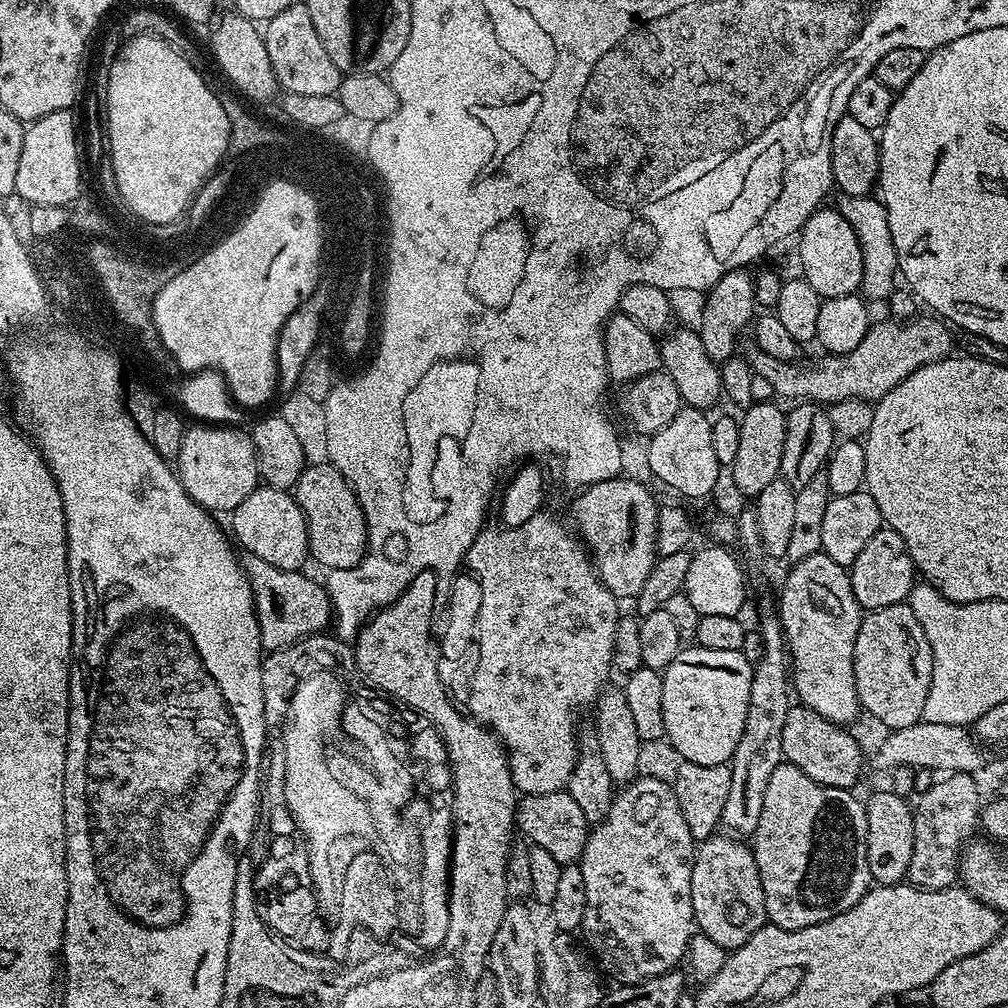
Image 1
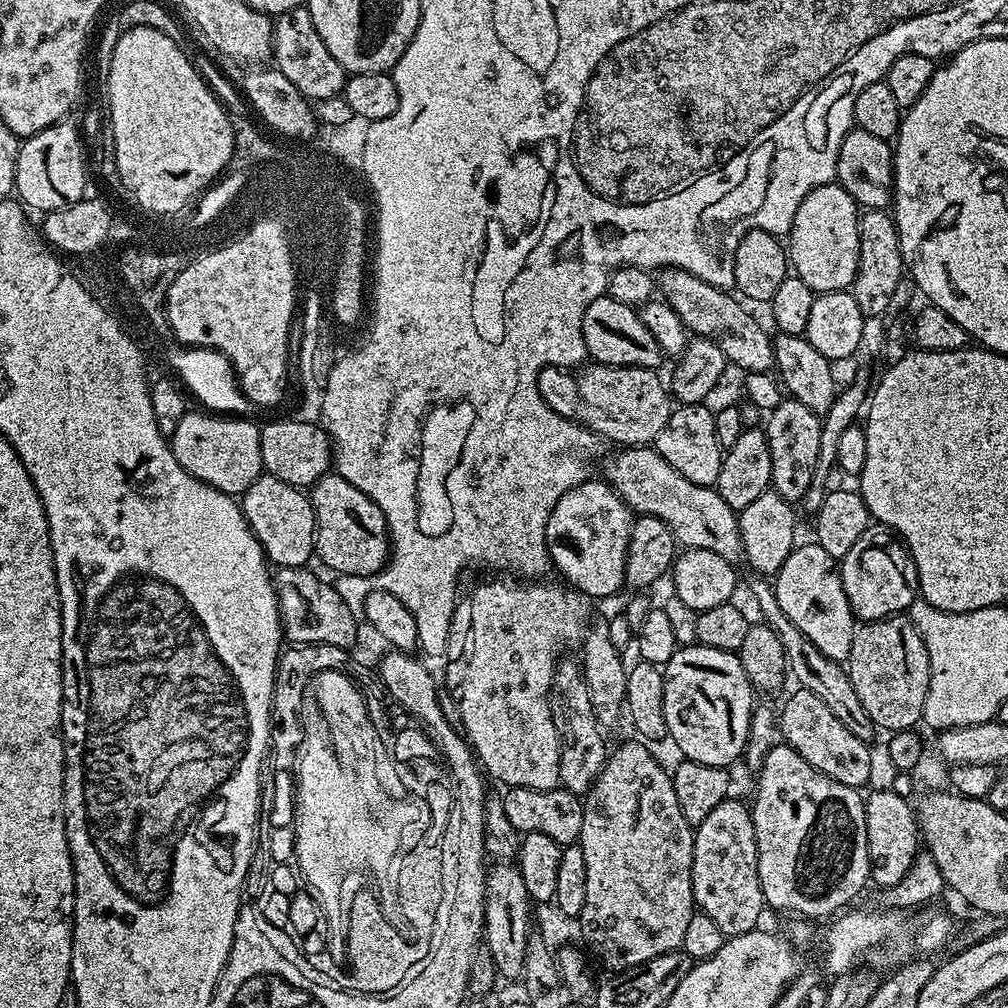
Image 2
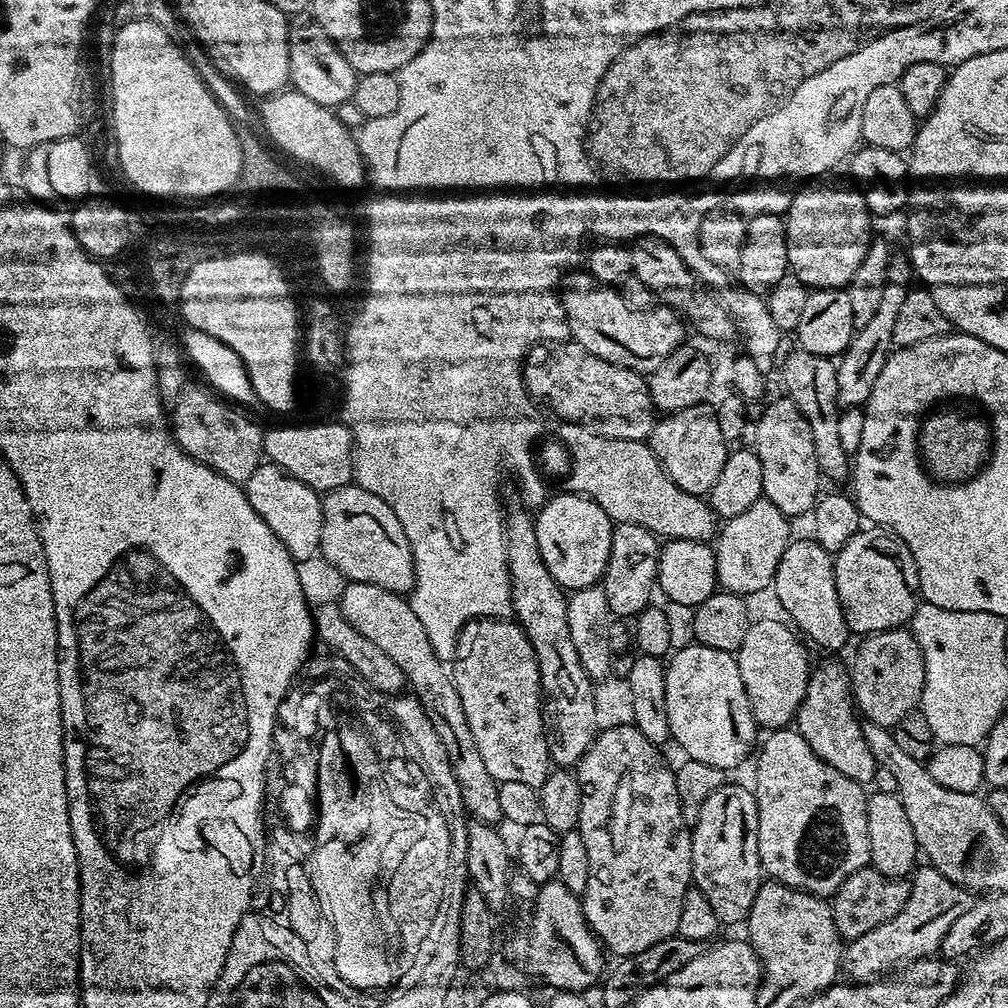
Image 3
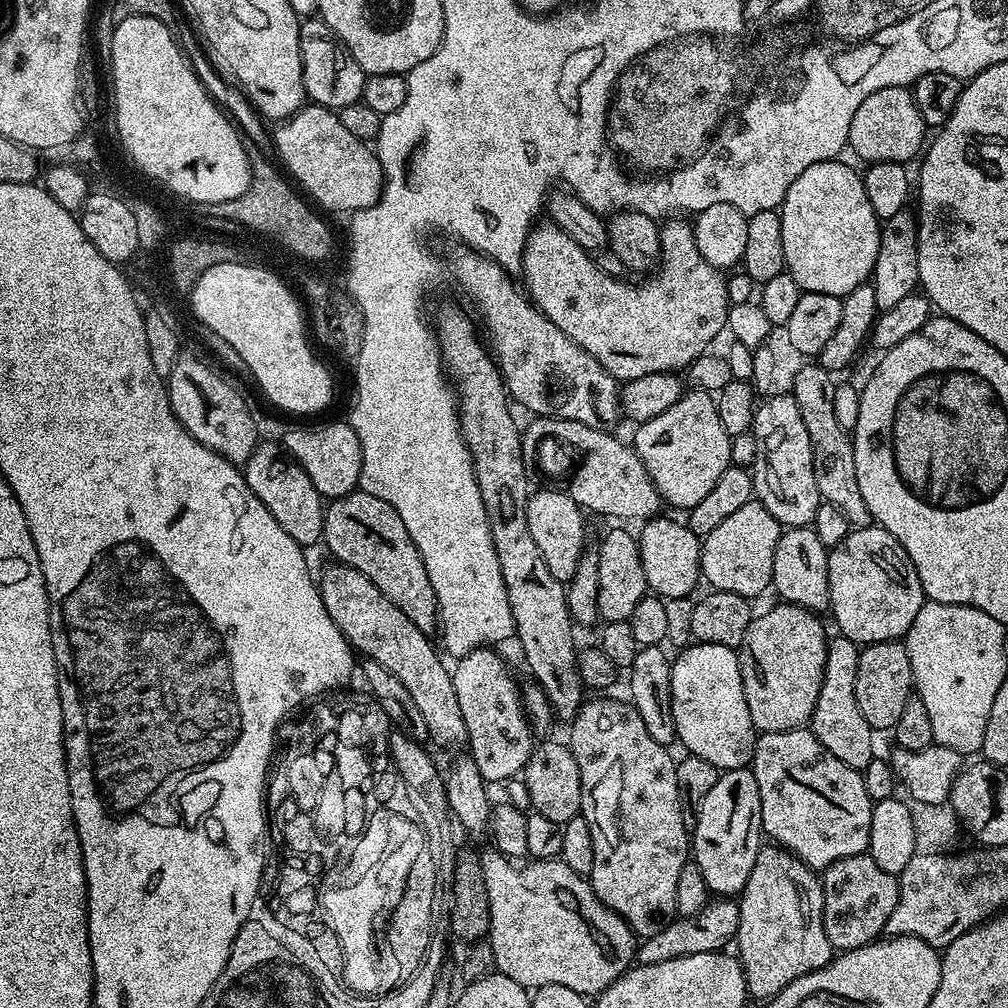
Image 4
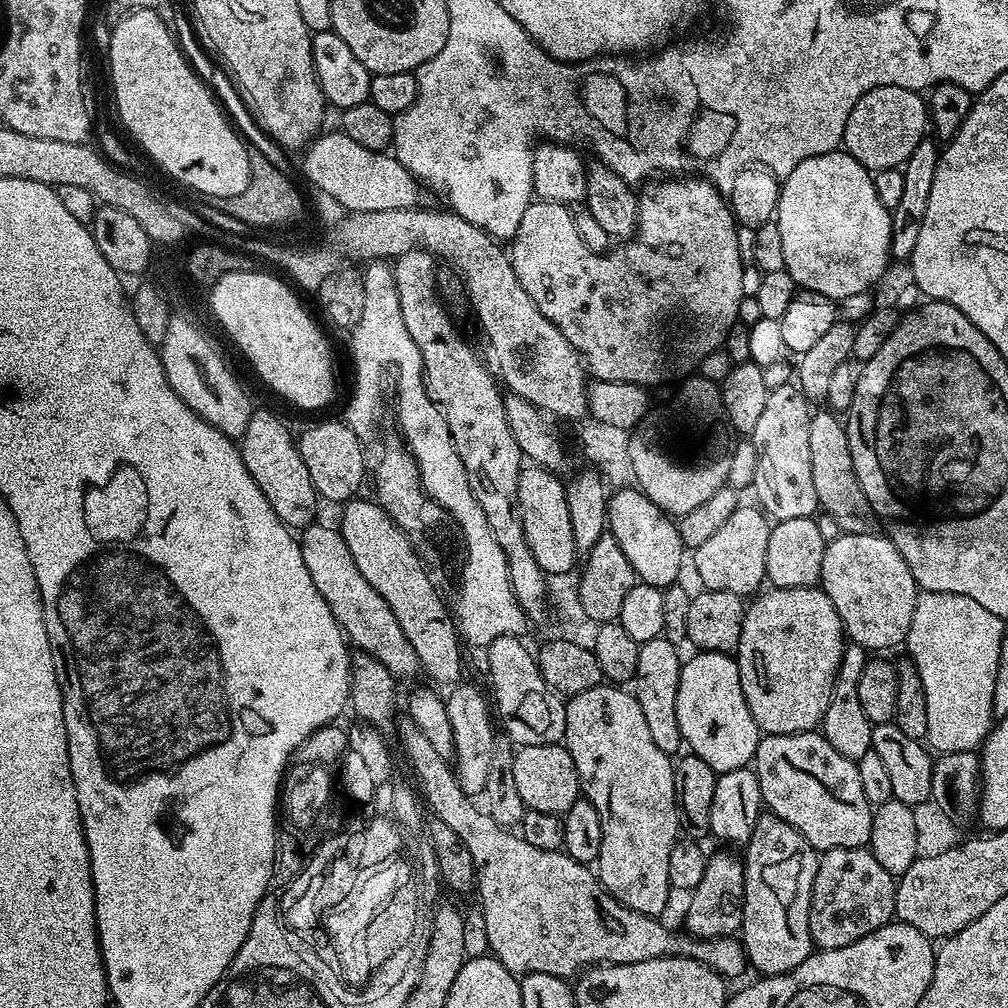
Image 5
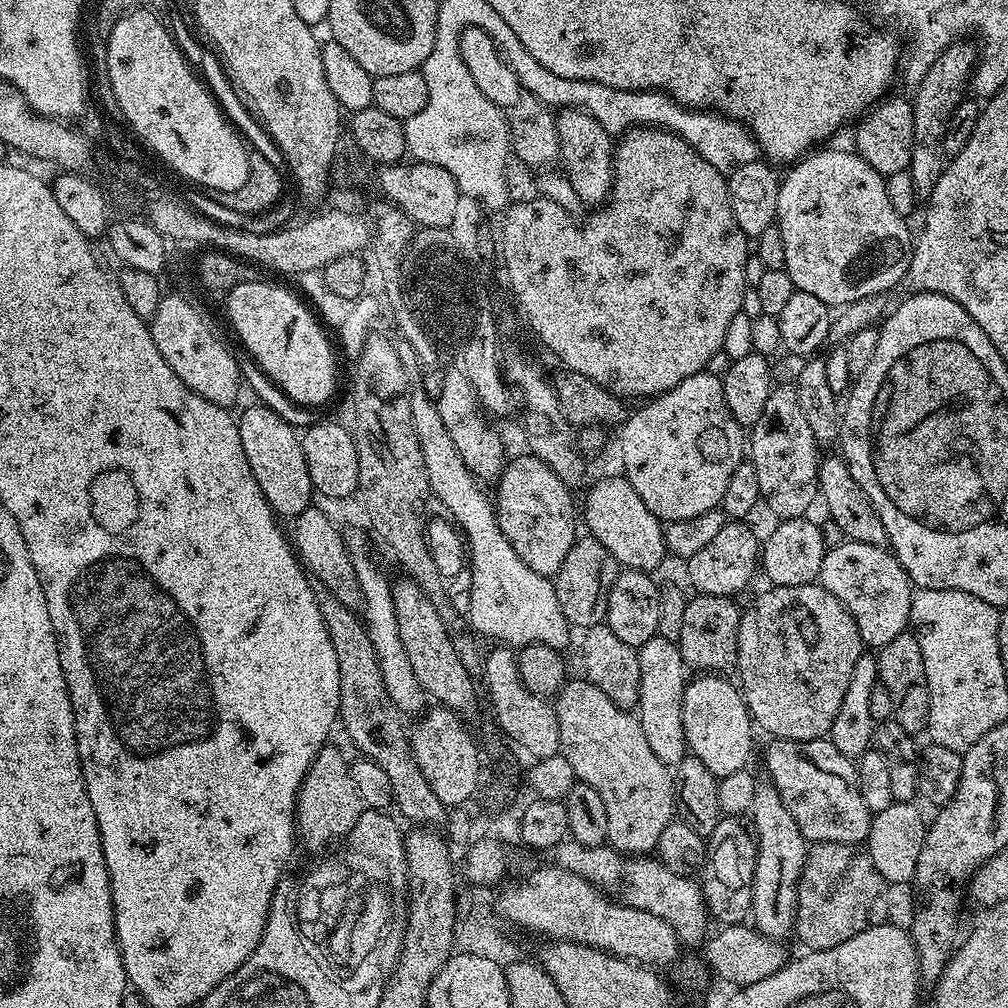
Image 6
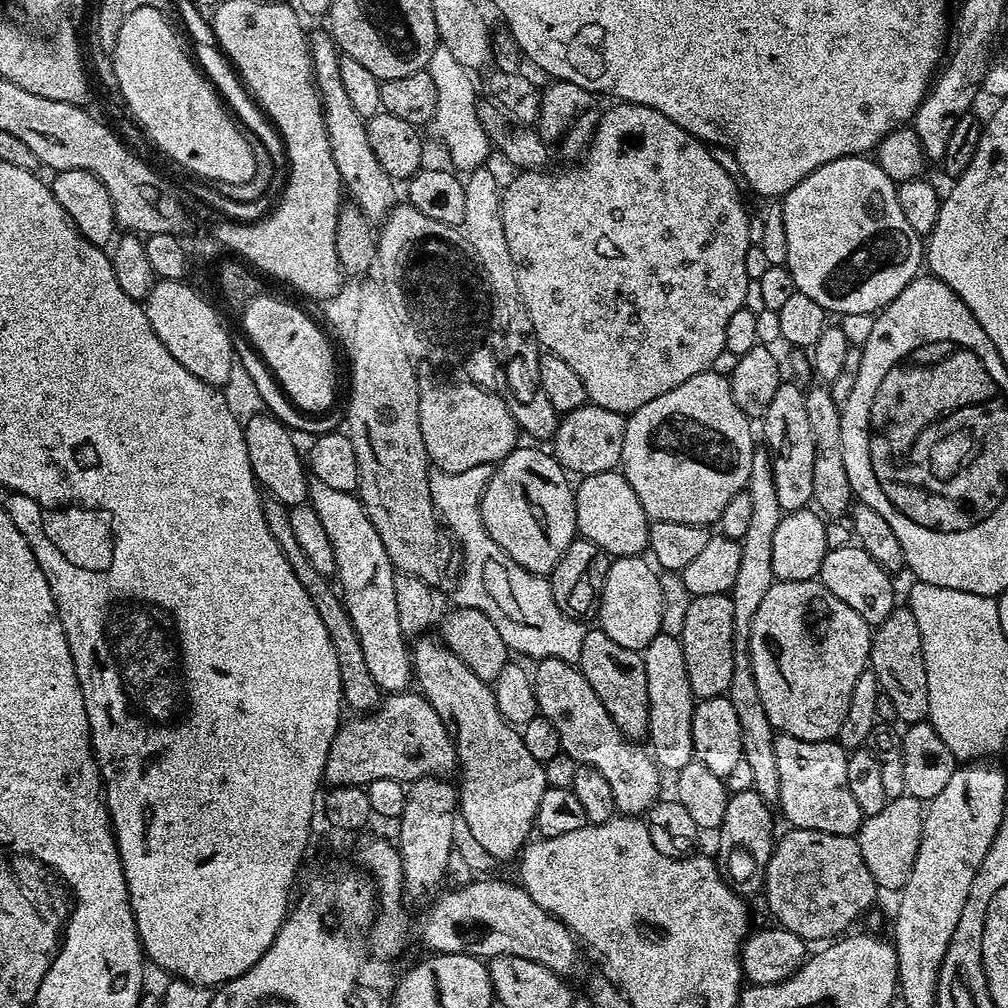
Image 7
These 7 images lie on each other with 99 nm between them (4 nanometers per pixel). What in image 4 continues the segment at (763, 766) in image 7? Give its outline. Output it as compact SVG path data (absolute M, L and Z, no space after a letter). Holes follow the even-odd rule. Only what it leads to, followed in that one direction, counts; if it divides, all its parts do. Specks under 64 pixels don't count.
M761 847L758 858L754 858L754 870L750 870L750 878L746 878L746 886L738 897L738 903L740 917L734 948L737 948L735 951L744 968L748 995L753 1001L773 1000L783 988L794 982L794 978L802 978L802 974L810 974L832 960L834 949L830 938L826 938L824 885L821 877L813 869L807 868L787 848Z

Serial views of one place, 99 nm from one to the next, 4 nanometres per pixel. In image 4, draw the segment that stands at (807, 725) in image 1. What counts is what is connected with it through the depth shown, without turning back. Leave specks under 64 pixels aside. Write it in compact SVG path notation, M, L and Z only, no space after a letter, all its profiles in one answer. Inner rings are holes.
M836 634L828 641L826 666L822 678L822 690L818 690L818 702L814 702L814 714L810 721L810 730L846 766L862 770L874 758L872 736L874 729L862 718L858 710L858 698L854 694L854 678L858 678L858 658L861 649L850 638Z

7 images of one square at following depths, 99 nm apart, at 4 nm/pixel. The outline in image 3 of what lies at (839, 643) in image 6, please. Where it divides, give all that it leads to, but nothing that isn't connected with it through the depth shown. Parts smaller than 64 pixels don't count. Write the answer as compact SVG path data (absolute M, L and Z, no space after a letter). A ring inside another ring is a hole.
M758 621L746 630L742 646L734 653L752 716L761 729L787 728L796 719L810 675L808 652L803 643L805 641L789 625Z

